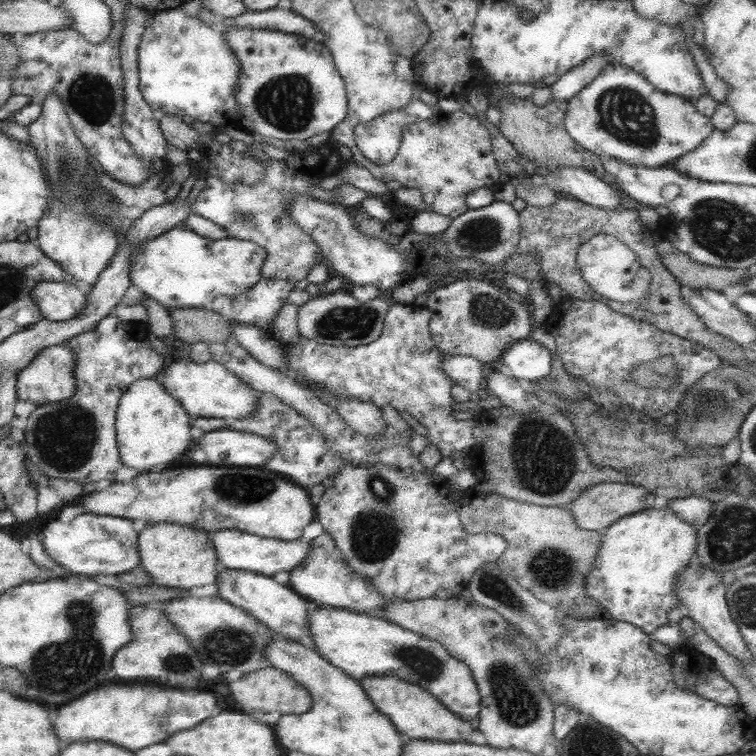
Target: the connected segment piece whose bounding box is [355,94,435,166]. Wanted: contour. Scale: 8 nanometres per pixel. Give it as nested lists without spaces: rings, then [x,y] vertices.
[[[417,94],[409,98],[405,108],[379,116],[371,128],[355,126],[355,144],[361,156],[377,166],[389,164],[401,146],[401,132],[405,126],[433,118],[433,106],[423,104]]]

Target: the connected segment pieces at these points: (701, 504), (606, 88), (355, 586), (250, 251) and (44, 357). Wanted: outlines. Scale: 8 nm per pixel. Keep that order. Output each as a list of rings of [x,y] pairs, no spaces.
[[[679,498],[679,500],[669,500],[667,508],[679,516],[681,520],[685,520],[687,524],[693,526],[693,530],[697,532],[703,524],[709,522],[709,516],[713,512],[713,504],[707,498]]]
[[[605,64],[601,74],[593,78],[577,96],[573,96],[567,104],[567,114],[563,118],[563,126],[575,144],[597,154],[603,160],[619,160],[631,166],[643,168],[661,168],[673,164],[677,158],[693,152],[703,144],[703,140],[713,132],[713,124],[707,116],[699,114],[695,106],[689,104],[687,98],[665,94],[653,88],[643,76],[625,68],[621,64]]]
[[[327,532],[311,540],[309,554],[305,556],[301,564],[297,564],[297,568],[289,572],[287,586],[295,590],[299,596],[303,596],[311,606],[317,606],[317,608],[337,608],[337,610],[349,610],[349,612],[361,612],[361,614],[375,616],[377,612],[383,610],[385,604],[389,604],[381,596],[381,592],[373,588],[371,580],[355,574],[353,568],[349,568],[347,560],[335,546],[333,538],[327,536]]]
[[[171,228],[169,232],[155,236],[151,242],[137,246],[131,254],[131,286],[135,286],[143,298],[159,302],[167,312],[173,308],[203,308],[207,302],[213,302],[217,296],[241,296],[245,290],[253,288],[261,280],[261,268],[267,254],[263,248],[247,240],[207,240],[191,230]]]
[[[65,344],[43,348],[17,376],[17,398],[37,404],[59,404],[75,394],[75,356]]]

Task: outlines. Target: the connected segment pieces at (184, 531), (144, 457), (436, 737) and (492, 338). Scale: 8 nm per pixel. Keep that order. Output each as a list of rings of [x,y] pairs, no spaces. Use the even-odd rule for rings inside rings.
[[[145,524],[137,534],[139,566],[149,574],[153,586],[191,590],[217,582],[219,560],[205,530],[185,524]]]
[[[157,378],[135,380],[127,392],[123,392],[115,414],[119,460],[123,466],[137,472],[149,472],[157,464],[167,464],[193,446],[193,440],[189,438],[189,414],[173,396],[169,396]]]
[[[363,678],[359,680],[365,696],[373,702],[377,712],[385,714],[391,726],[399,734],[407,734],[411,740],[429,740],[429,742],[467,742],[469,734],[477,732],[477,724],[463,722],[459,716],[449,712],[439,700],[421,690],[415,684],[407,684],[397,678]]]
[[[457,280],[449,286],[433,290],[425,298],[425,308],[431,314],[429,336],[441,354],[471,356],[485,366],[499,360],[511,344],[525,340],[531,330],[531,310],[521,300],[505,294],[497,286],[485,284],[483,280]]]

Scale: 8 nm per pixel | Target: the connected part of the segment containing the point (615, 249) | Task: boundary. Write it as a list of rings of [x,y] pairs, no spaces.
[[[593,236],[581,244],[575,254],[577,268],[581,270],[581,278],[589,284],[591,290],[601,294],[605,300],[615,300],[621,304],[641,302],[649,296],[649,272],[641,268],[641,262],[635,254],[619,244],[613,236]]]

